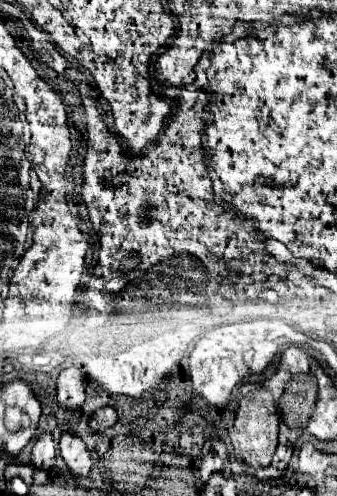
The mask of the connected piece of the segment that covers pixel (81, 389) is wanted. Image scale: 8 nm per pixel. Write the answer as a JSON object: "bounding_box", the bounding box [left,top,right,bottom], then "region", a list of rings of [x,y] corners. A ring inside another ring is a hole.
{"bounding_box":[57,367,85,409],"region":[[[67,367],[59,373],[57,401],[67,409],[79,409],[85,403],[85,383],[77,367]]]}

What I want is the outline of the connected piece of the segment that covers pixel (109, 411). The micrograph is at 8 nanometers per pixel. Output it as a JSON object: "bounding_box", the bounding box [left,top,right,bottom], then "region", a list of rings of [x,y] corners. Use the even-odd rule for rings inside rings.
{"bounding_box":[89,407,117,431],"region":[[[103,407],[103,409],[97,409],[95,415],[89,419],[89,427],[93,431],[103,431],[107,427],[113,427],[117,421],[117,411],[113,407]]]}

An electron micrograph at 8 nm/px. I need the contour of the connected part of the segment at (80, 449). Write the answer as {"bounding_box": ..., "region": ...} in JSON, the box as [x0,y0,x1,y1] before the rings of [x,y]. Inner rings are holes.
{"bounding_box":[59,433,91,477],"region":[[[63,433],[61,439],[59,439],[59,451],[61,451],[61,457],[65,459],[69,471],[77,477],[87,477],[87,473],[91,471],[91,457],[89,457],[89,451],[85,447],[85,443],[73,435],[73,433]]]}

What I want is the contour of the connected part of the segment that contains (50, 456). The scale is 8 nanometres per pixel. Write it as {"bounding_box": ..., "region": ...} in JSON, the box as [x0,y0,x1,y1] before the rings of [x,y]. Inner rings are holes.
{"bounding_box":[31,433,55,469],"region":[[[43,433],[35,445],[33,445],[33,459],[31,459],[35,469],[51,469],[55,465],[55,443],[49,433]]]}

